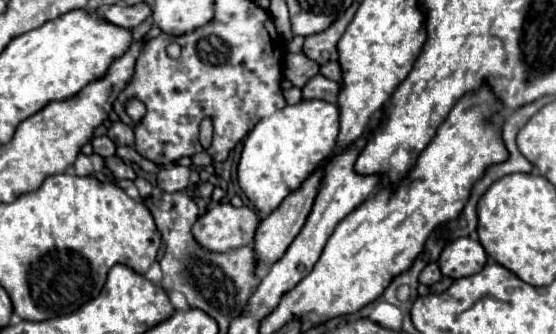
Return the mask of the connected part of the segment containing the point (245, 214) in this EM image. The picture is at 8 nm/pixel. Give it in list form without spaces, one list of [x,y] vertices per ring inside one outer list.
[[[219,203],[197,219],[193,235],[205,249],[225,253],[251,245],[257,225],[259,219],[247,205],[233,207],[231,203]]]

